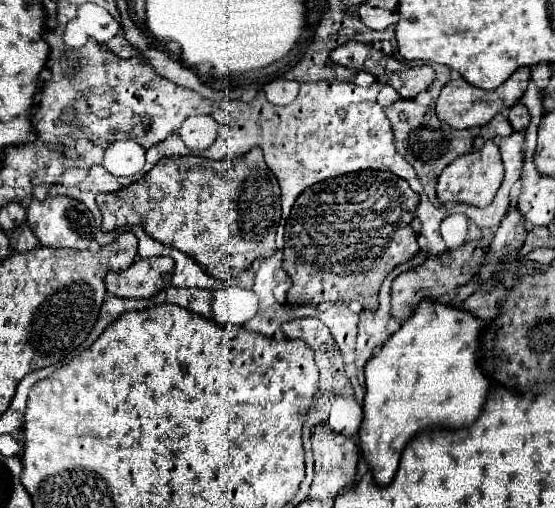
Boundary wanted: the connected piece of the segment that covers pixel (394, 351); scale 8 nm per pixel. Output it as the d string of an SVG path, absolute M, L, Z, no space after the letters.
M423 301L423 305L419 305L419 309L415 309L415 313L411 315L413 317L407 317L401 329L393 333L381 347L381 351L373 355L365 365L367 385L363 401L365 419L361 425L361 453L371 467L375 483L379 485L393 481L405 445L419 431L425 431L427 427L461 429L465 425L471 425L479 417L483 401L487 401L489 393L489 381L487 377L483 377L483 369L479 369L477 363L479 337L485 321L461 307L441 301Z

